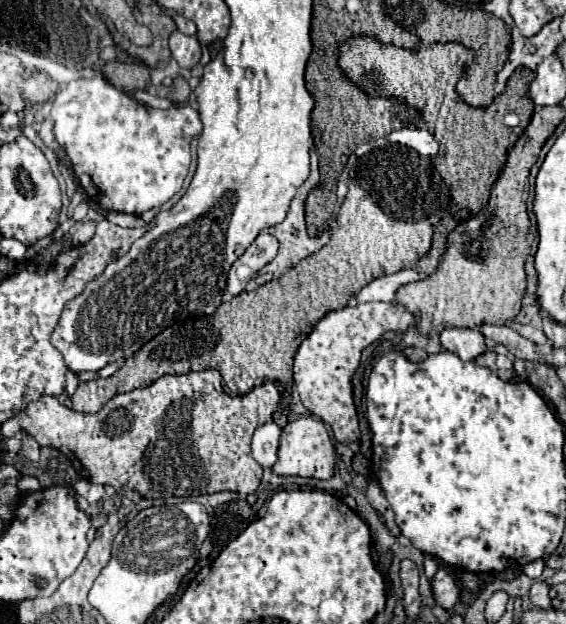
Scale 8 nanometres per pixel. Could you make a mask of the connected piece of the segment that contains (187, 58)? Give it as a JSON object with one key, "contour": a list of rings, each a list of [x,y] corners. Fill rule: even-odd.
{"contour":[[[175,30],[169,38],[169,48],[173,58],[181,68],[195,68],[201,60],[201,44],[193,36],[185,36],[183,32]]]}

